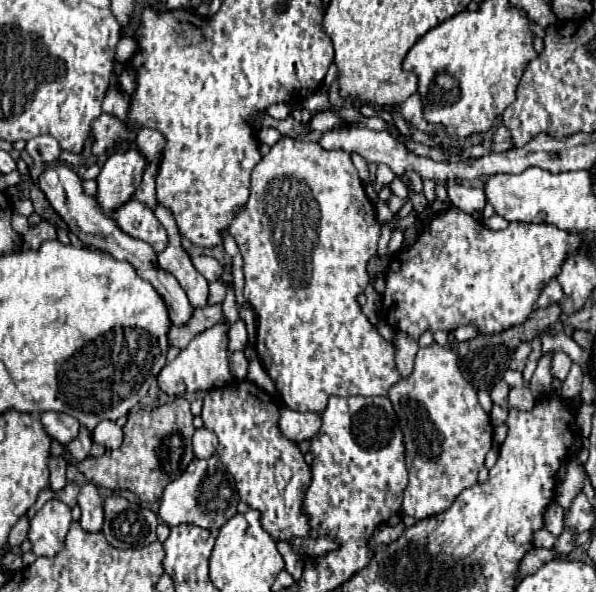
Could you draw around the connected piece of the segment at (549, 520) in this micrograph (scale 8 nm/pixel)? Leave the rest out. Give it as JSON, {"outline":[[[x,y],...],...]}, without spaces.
{"outline":[[[553,501],[547,507],[547,511],[545,511],[545,529],[551,531],[555,537],[559,537],[561,531],[563,531],[563,527],[561,527],[561,515],[563,515],[563,507],[557,501]]]}

